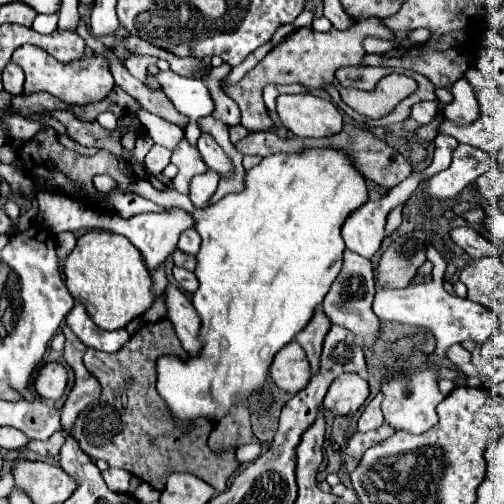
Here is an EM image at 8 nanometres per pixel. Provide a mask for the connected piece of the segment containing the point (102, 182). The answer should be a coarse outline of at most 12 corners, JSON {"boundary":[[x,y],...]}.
{"boundary":[[108,175],[94,176],[93,184],[102,193],[116,187]]}

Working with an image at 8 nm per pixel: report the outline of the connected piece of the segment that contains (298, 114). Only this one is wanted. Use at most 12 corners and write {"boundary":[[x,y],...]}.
{"boundary":[[312,94],[278,96],[280,122],[300,138],[342,130],[342,114]]}

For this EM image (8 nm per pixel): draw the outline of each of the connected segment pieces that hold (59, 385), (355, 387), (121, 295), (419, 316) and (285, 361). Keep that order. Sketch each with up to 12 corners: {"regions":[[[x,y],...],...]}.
{"regions":[[[58,362],[40,368],[34,388],[42,398],[58,400],[68,384]],[[340,374],[328,388],[324,408],[346,416],[370,396],[358,374]],[[114,232],[78,238],[70,294],[102,330],[154,300],[140,250]],[[432,244],[432,282],[378,290],[374,314],[428,328],[438,356],[464,340],[484,344],[496,314],[443,286]],[[298,342],[274,356],[270,376],[290,394],[312,378],[310,362]]]}

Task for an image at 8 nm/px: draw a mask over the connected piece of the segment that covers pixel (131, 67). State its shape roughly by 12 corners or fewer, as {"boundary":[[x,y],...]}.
{"boundary":[[130,56],[124,66],[142,84],[146,66],[156,64],[154,56]]}

